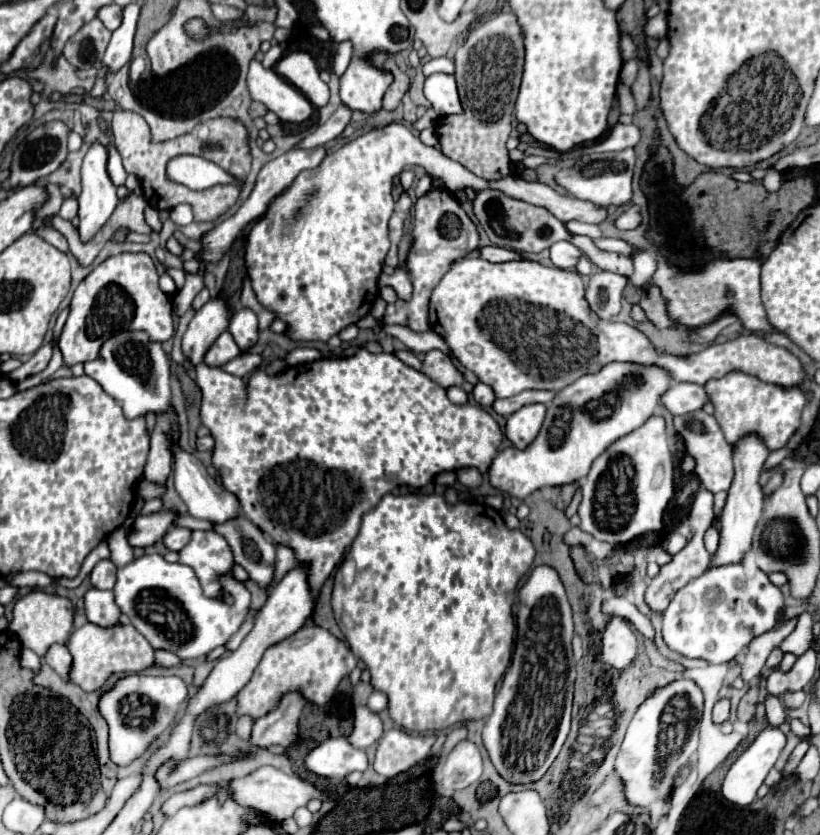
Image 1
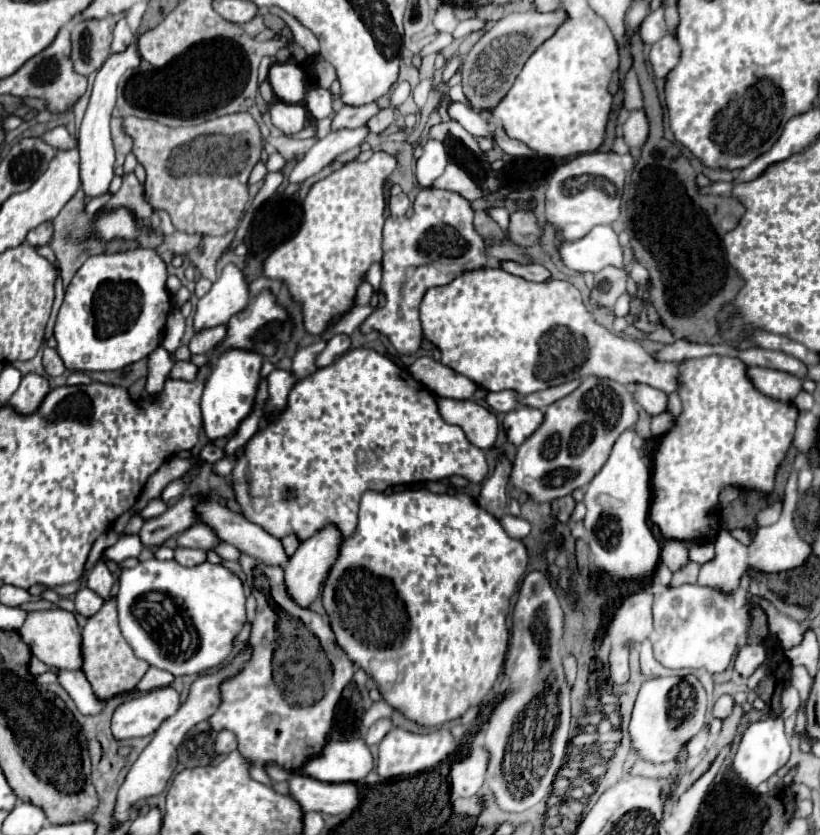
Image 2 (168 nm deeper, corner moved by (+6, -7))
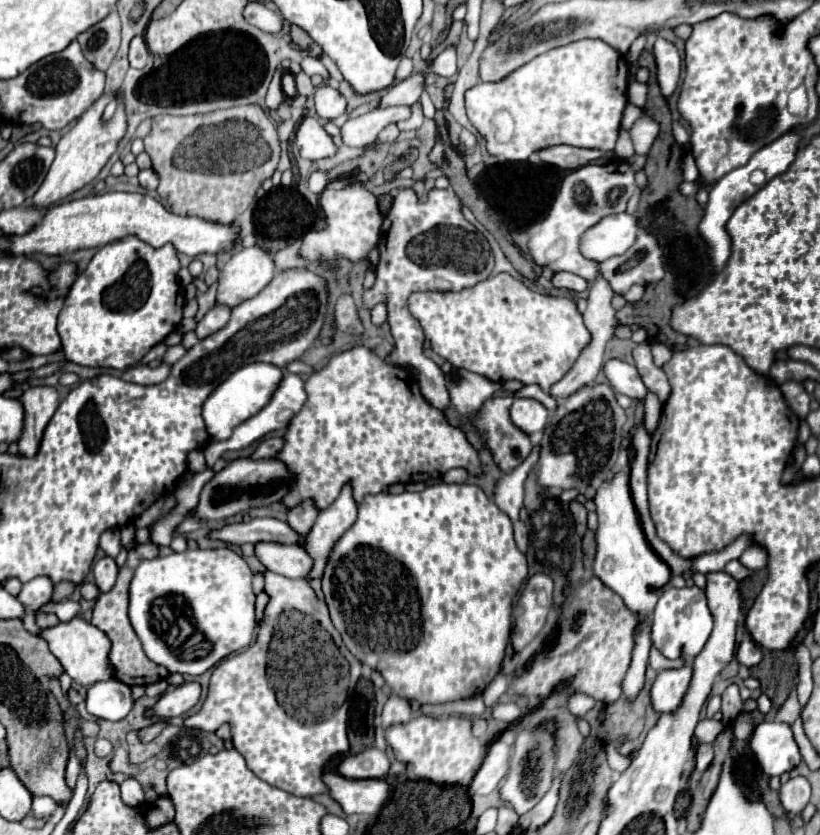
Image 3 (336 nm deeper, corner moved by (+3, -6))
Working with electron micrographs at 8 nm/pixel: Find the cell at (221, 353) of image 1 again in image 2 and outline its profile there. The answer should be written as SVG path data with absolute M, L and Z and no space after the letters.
M219 325L219 327L213 327L213 329L205 329L201 333L195 333L191 343L189 343L189 349L193 355L207 355L211 351L215 351L227 337L227 327L225 325Z

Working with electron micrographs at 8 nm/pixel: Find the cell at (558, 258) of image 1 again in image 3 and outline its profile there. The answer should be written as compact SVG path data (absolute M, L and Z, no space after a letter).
M628 212L612 214L600 220L596 228L590 228L580 240L580 250L590 260L604 262L606 258L624 254L634 242L638 234L638 218Z

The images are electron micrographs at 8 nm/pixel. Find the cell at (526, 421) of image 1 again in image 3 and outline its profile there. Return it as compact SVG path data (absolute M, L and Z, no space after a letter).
M516 398L512 404L512 410L510 410L510 416L518 428L524 428L524 432L534 434L544 428L546 418L548 418L548 410L538 400Z

